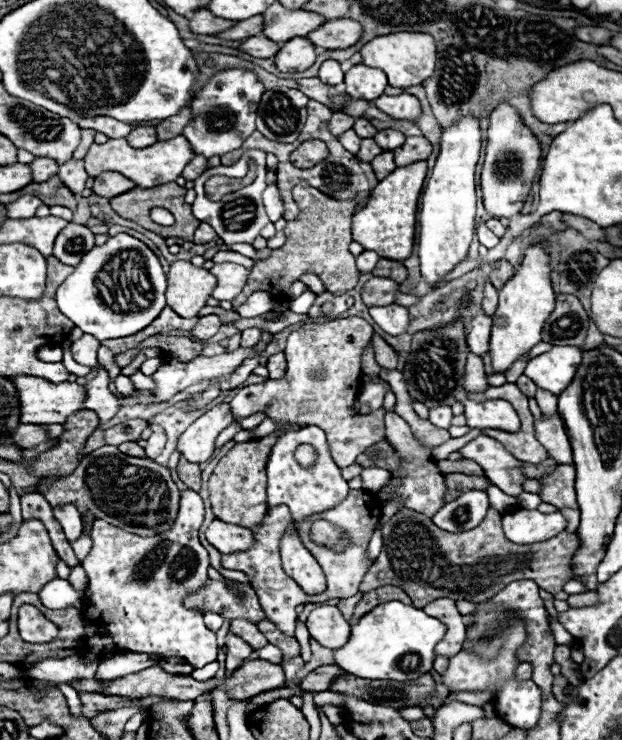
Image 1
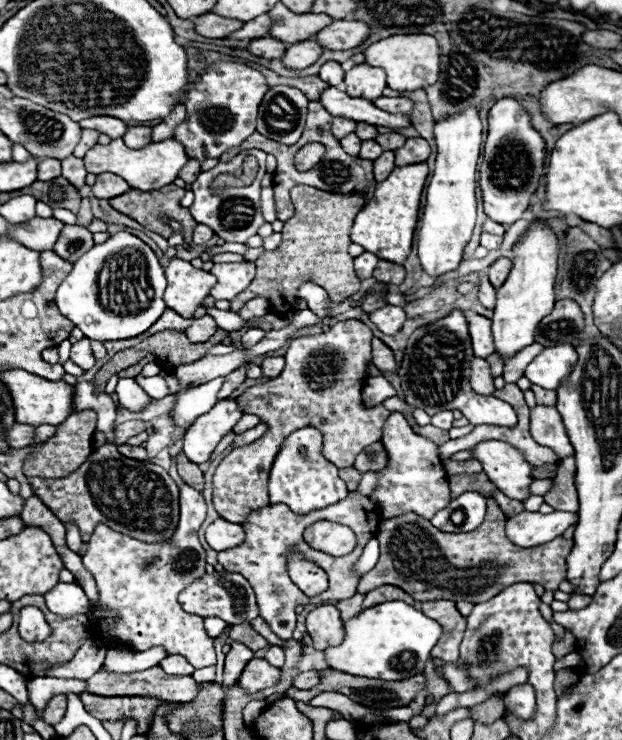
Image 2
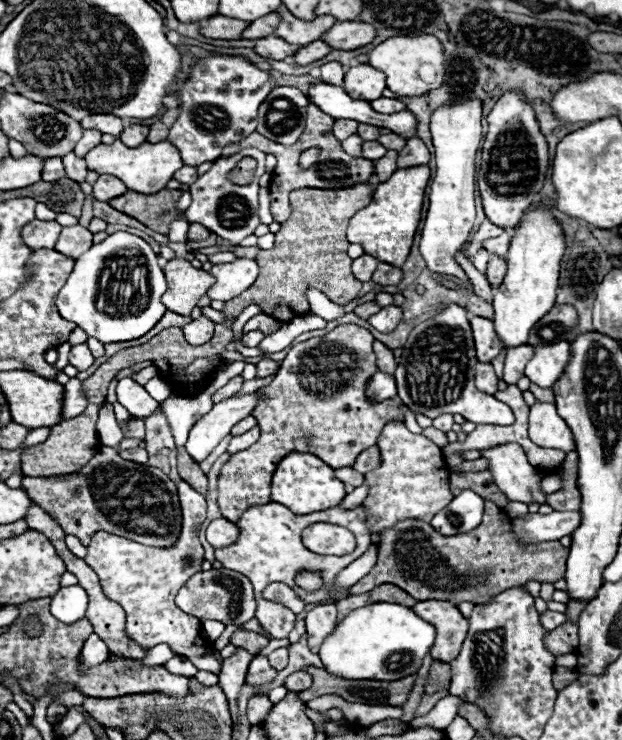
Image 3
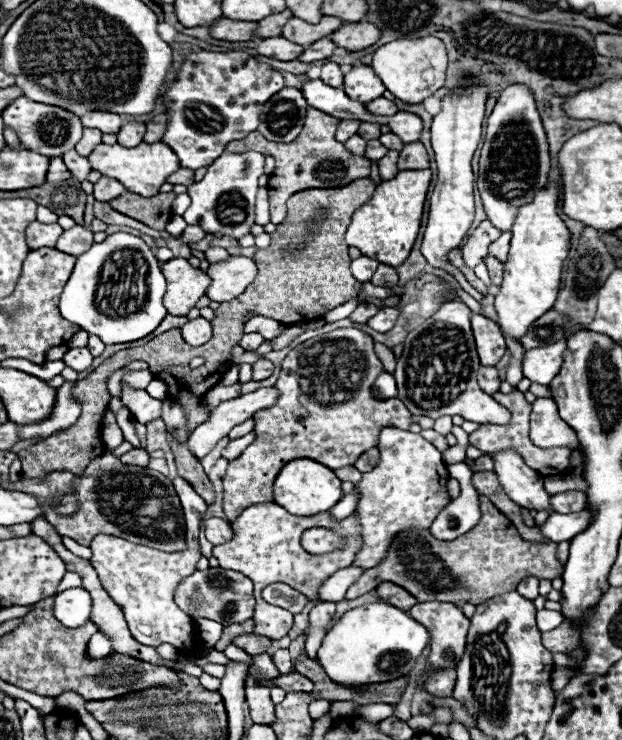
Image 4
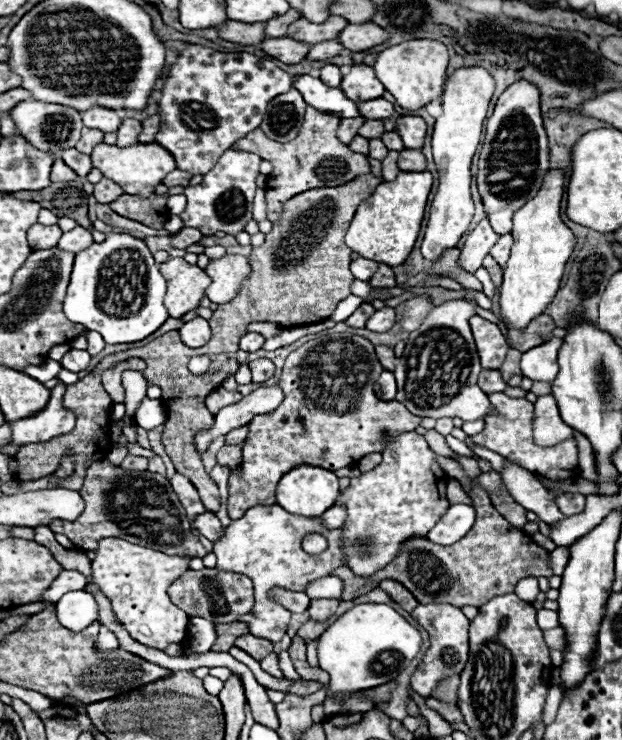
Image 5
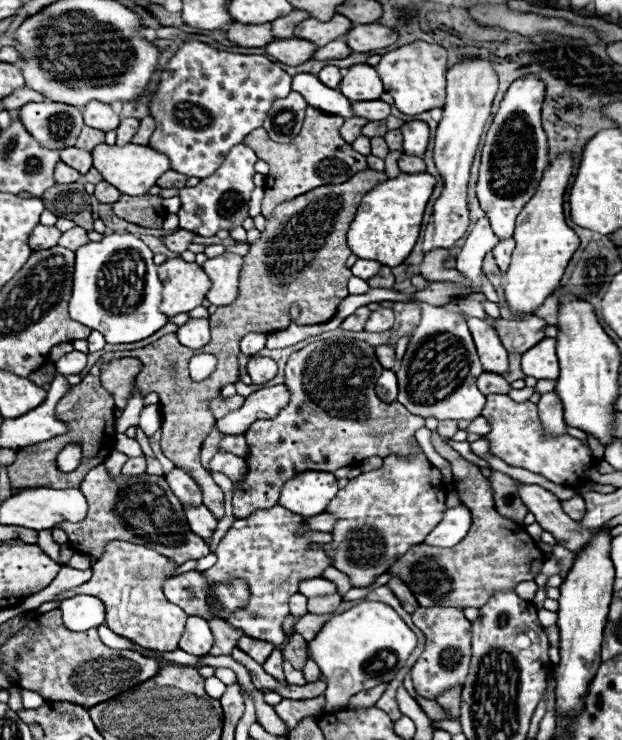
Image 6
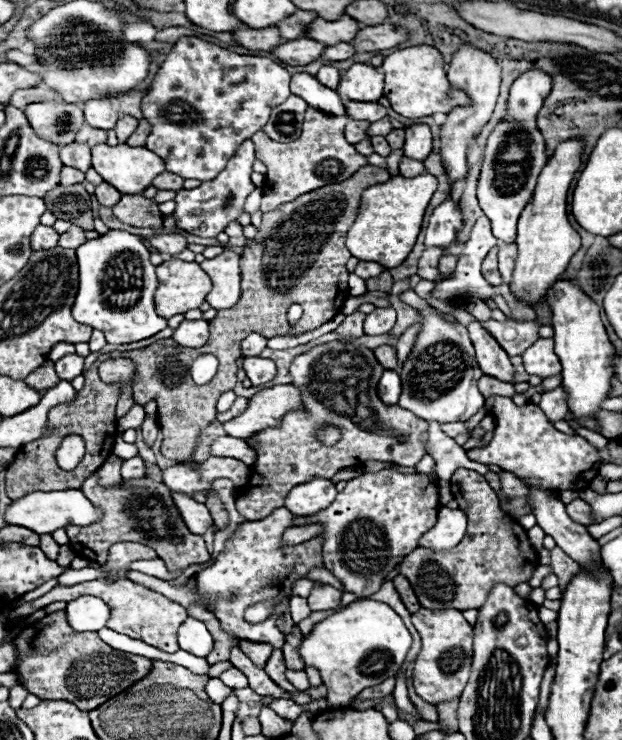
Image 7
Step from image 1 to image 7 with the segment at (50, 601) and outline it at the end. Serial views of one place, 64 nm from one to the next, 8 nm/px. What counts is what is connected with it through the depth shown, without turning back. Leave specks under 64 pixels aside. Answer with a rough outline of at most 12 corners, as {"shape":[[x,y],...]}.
{"shape":[[80,596],[66,606],[76,632],[108,626],[112,610],[104,600]]}

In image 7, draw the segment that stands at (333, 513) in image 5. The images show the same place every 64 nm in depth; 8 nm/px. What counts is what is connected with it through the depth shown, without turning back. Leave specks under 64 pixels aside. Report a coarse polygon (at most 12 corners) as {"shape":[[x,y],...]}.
{"shape":[[320,524],[288,528],[284,544],[300,544],[320,532]]}

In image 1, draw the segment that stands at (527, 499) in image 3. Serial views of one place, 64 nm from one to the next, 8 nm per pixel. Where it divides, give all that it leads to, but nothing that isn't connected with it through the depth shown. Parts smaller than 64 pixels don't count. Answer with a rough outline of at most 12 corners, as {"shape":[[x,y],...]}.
{"shape":[[478,436],[460,454],[482,466],[508,496],[520,496],[522,462],[498,440]]}

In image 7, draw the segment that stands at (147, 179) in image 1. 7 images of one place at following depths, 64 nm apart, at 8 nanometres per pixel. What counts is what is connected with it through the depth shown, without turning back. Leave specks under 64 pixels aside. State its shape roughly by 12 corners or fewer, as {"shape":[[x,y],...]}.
{"shape":[[94,146],[92,168],[122,194],[166,170],[148,148]]}

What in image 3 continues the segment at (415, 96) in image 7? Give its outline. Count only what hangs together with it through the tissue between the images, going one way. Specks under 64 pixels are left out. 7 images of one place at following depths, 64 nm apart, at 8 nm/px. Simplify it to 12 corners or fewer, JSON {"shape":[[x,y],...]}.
{"shape":[[396,36],[378,44],[370,66],[400,96],[444,84],[436,36]]}

